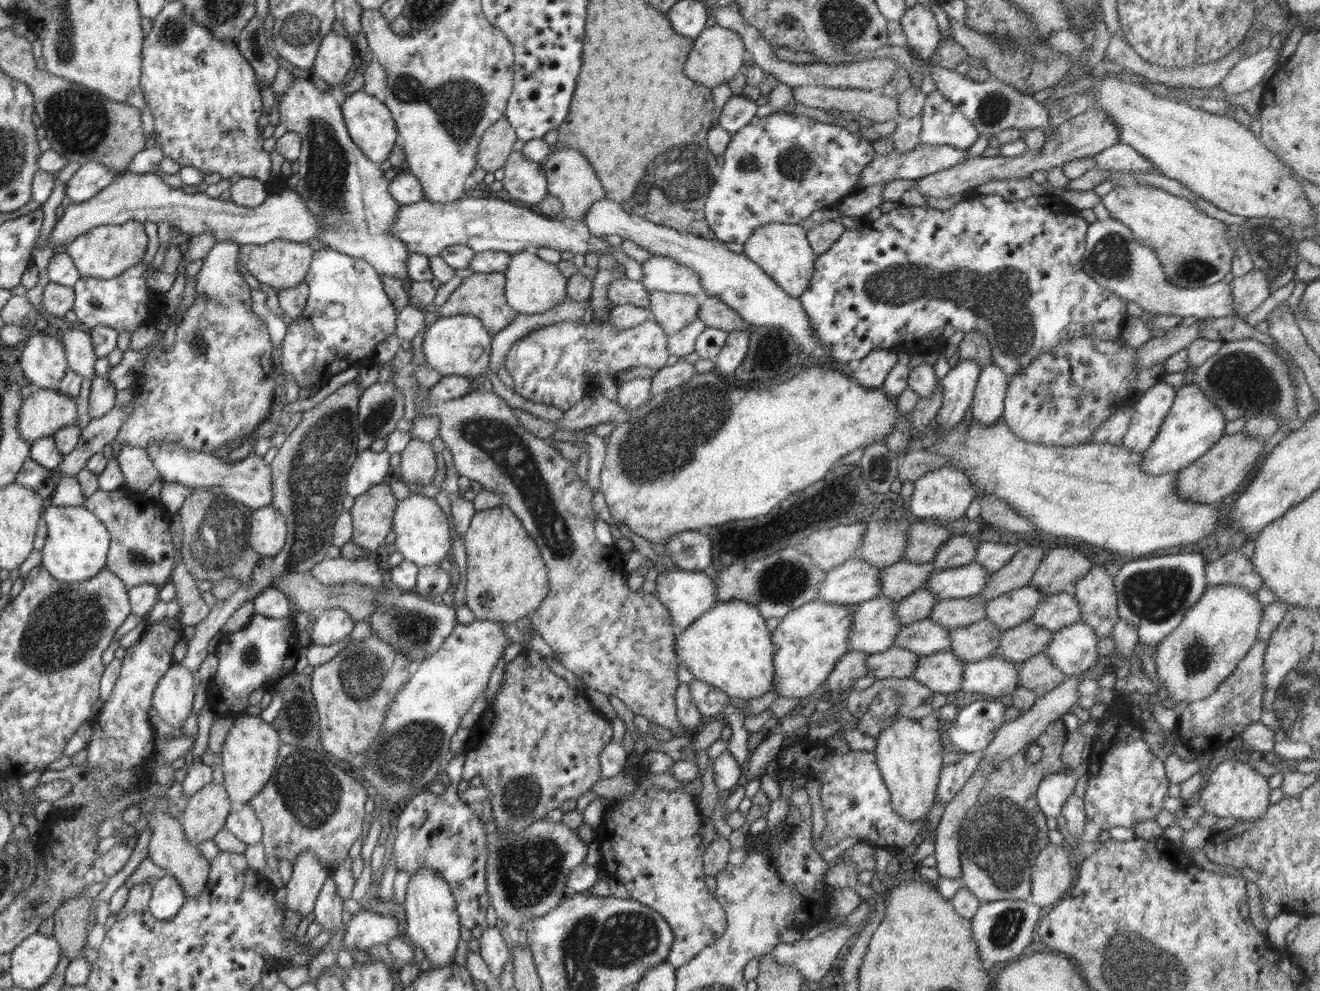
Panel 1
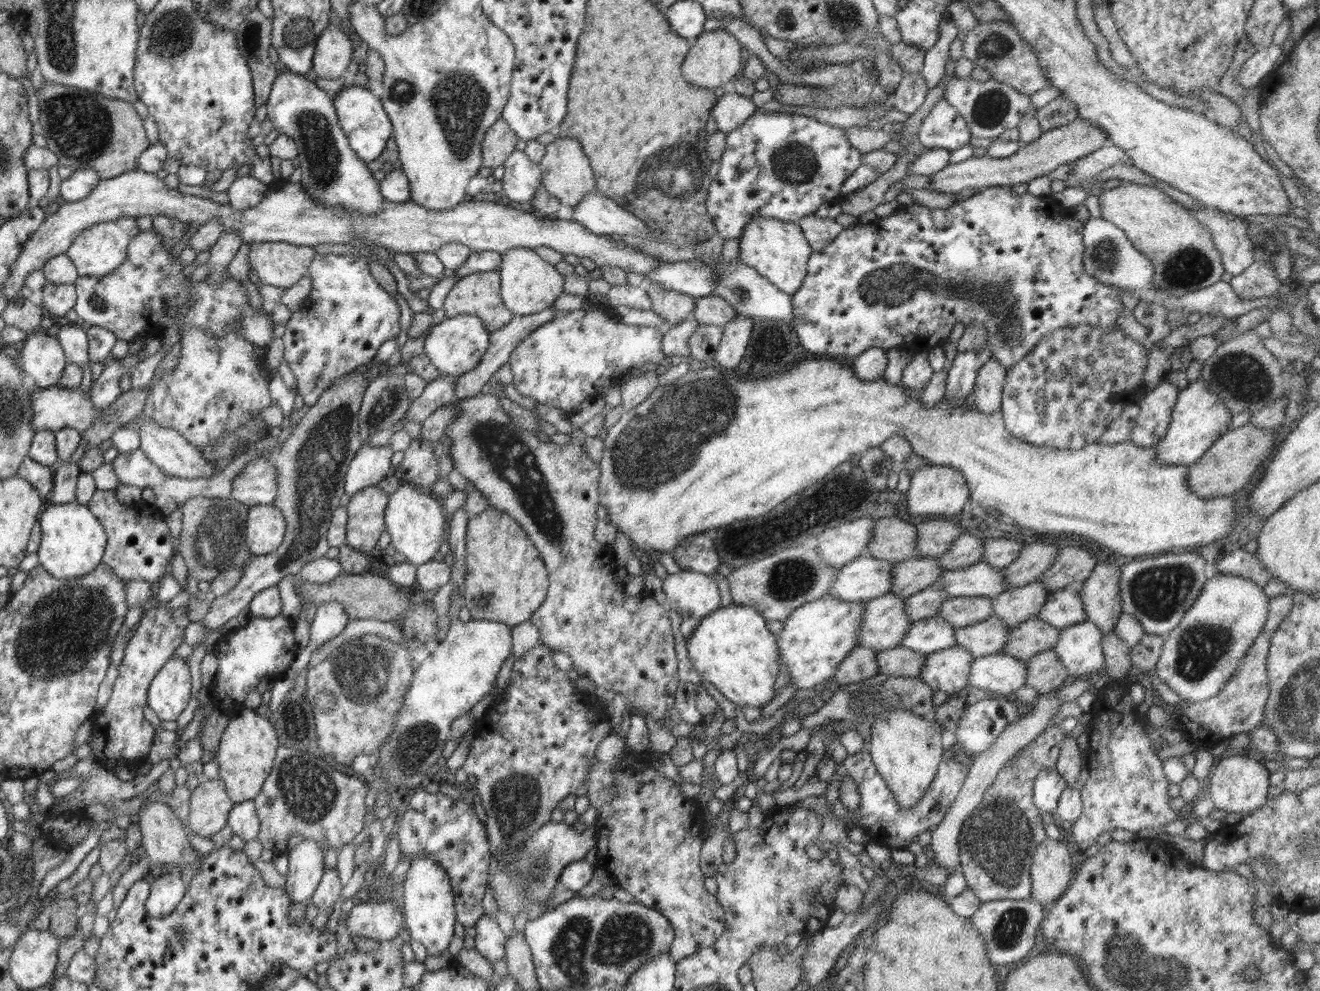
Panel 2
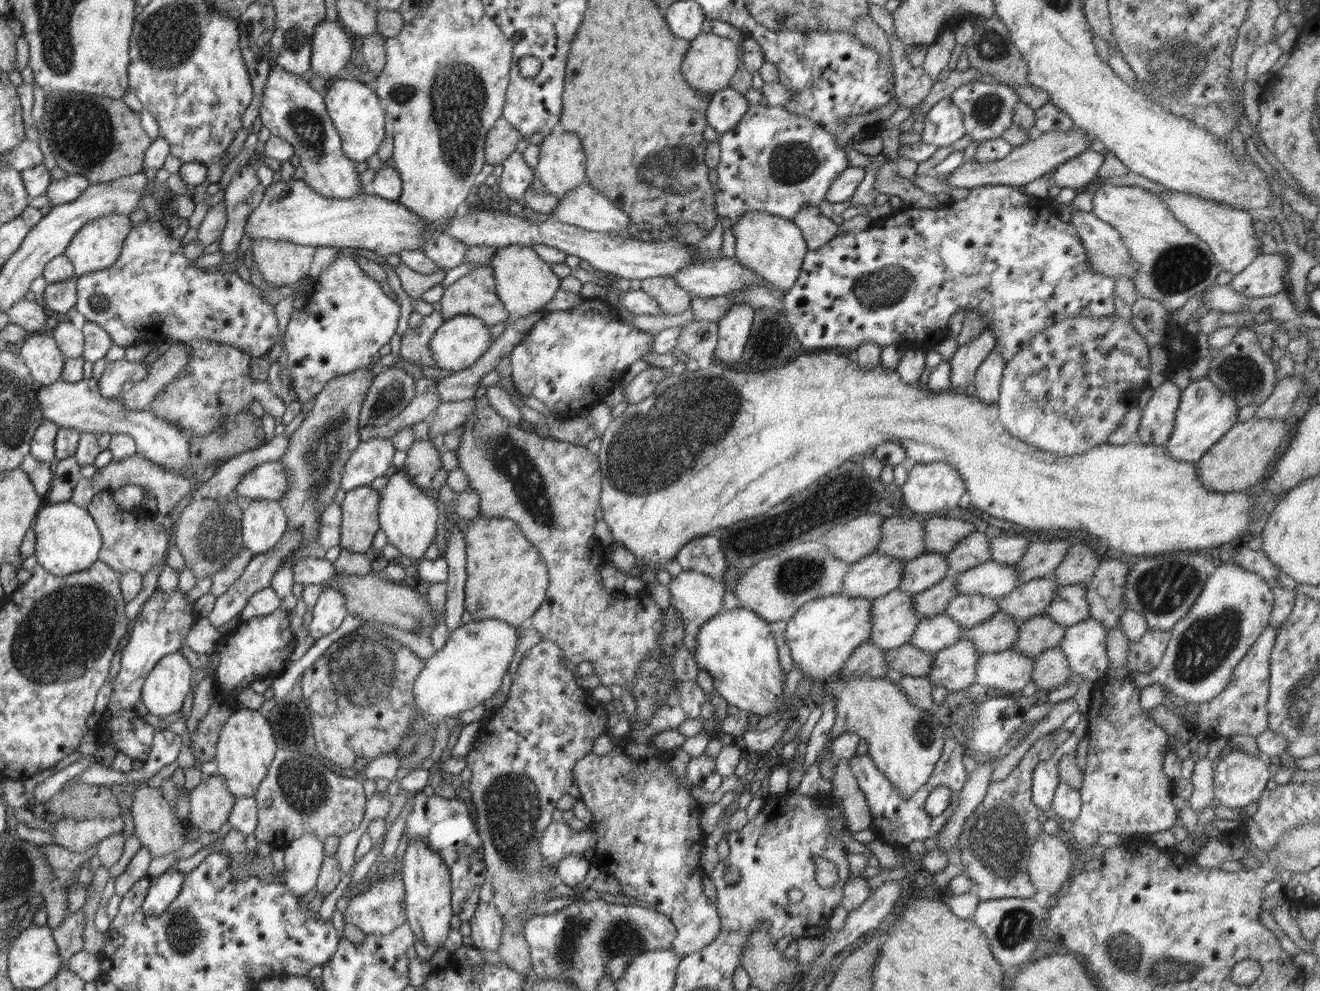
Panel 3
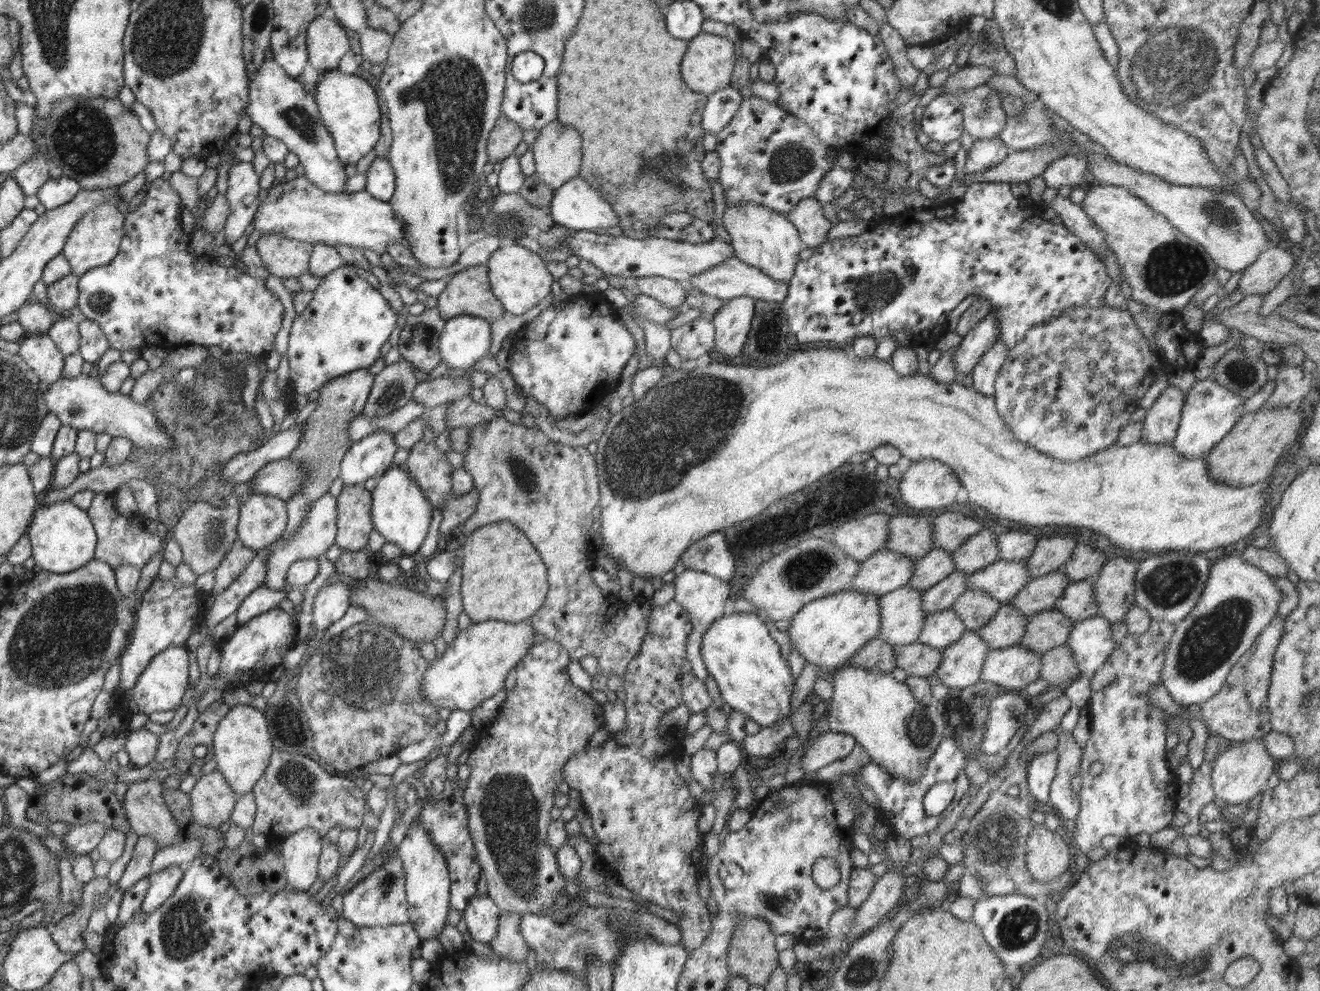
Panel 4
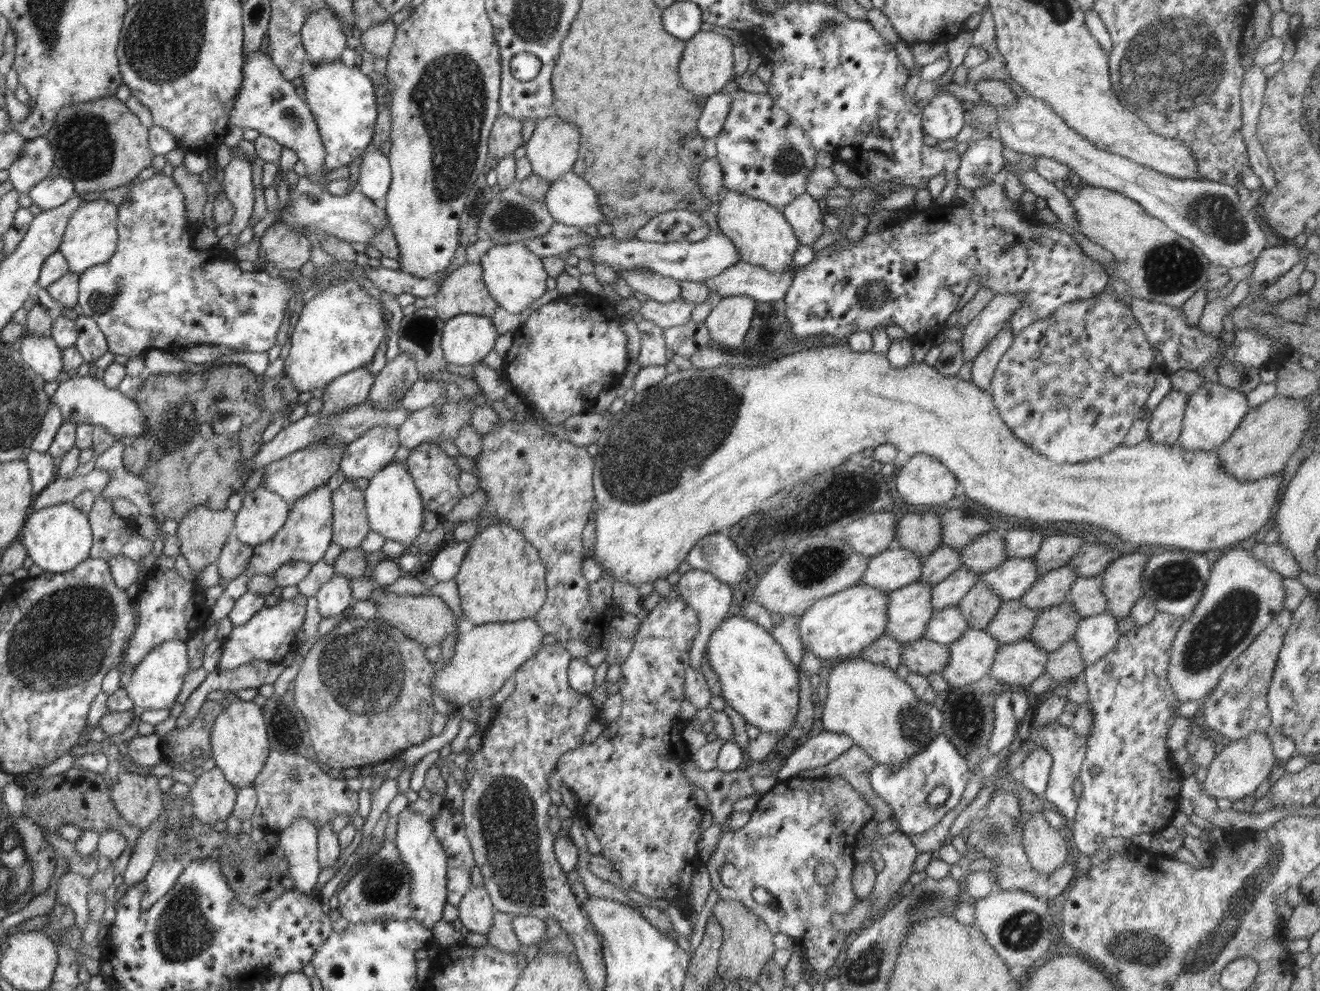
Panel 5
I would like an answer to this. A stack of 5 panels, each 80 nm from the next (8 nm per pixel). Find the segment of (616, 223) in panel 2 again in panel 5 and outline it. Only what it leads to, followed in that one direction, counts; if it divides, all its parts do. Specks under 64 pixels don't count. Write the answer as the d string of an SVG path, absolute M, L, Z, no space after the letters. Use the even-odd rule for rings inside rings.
M573 171L565 172L558 177L558 180L549 183L544 201L553 220L560 224L580 228L580 230L588 226L598 226L600 222L606 224L606 217L602 215L602 209L598 204L598 195Z

